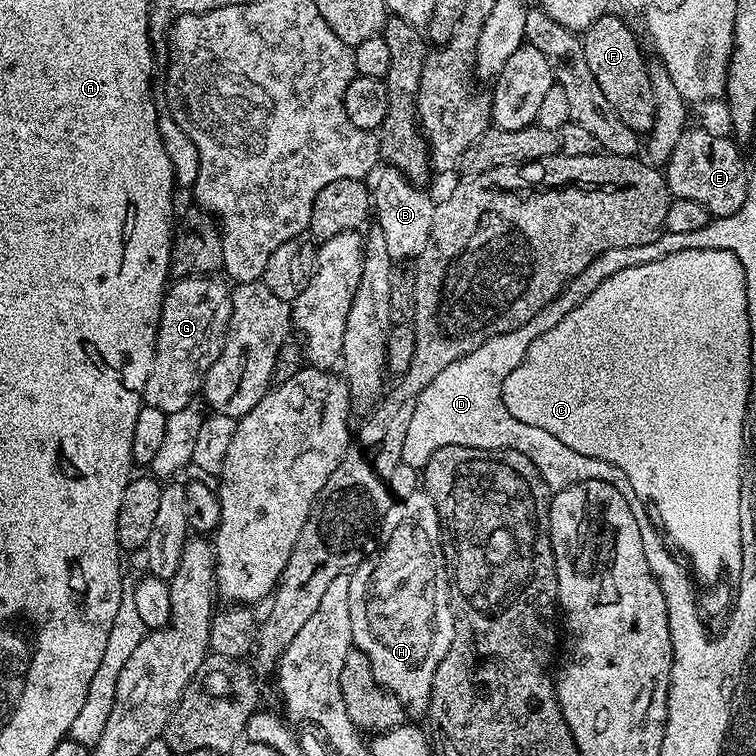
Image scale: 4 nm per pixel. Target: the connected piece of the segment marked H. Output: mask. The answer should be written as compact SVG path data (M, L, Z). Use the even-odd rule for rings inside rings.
M424 490L410 494L405 500L396 500L381 523L378 547L365 555L364 561L349 575L350 634L355 651L366 654L374 678L402 702L408 714L427 713L438 662L446 658L446 650L450 650L454 638L456 620L452 617L450 568L444 565L444 544L440 541L442 516L436 513L436 503Z

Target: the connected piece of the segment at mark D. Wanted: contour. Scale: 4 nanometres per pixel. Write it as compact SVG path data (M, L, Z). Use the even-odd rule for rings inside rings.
M468 358L462 364L442 370L442 374L438 374L438 378L434 378L434 382L422 390L418 406L414 406L414 418L410 418L410 426L406 430L406 442L402 442L403 463L414 466L417 470L423 469L437 448L446 446L509 448L526 454L526 458L532 460L532 465L552 494L574 486L580 480L611 481L617 475L616 468L610 462L602 462L602 458L590 458L586 454L578 454L578 450L570 450L570 446L556 444L552 434L538 430L538 426L532 426L531 433L526 434L522 440L510 438L508 434L512 434L512 424L516 424L516 420L508 418L512 422L502 422L504 408L486 410L486 404L482 406L482 394L486 398L482 384L476 386L470 382L470 372L480 376L480 366L474 360L476 358Z

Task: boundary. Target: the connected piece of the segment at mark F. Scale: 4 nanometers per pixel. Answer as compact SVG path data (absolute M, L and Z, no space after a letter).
M605 14L584 29L582 43L586 63L589 64L590 71L594 73L602 94L606 94L606 102L614 106L614 114L618 114L618 118L622 118L622 122L626 122L630 130L638 134L647 134L654 126L654 110L656 109L648 64L640 53L640 44L636 41L631 26L622 17L612 15Z

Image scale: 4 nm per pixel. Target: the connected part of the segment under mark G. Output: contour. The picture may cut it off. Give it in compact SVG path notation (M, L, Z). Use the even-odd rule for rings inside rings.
M188 274L180 278L177 284L175 281L165 291L158 330L156 331L154 366L150 370L150 378L146 378L142 400L147 407L162 410L167 416L182 410L182 406L197 399L198 393L204 387L206 374L218 358L224 345L224 333L228 331L228 323L232 313L232 294L229 285L223 279L220 279L221 281L216 279L220 278L213 278L211 275L193 276Z

